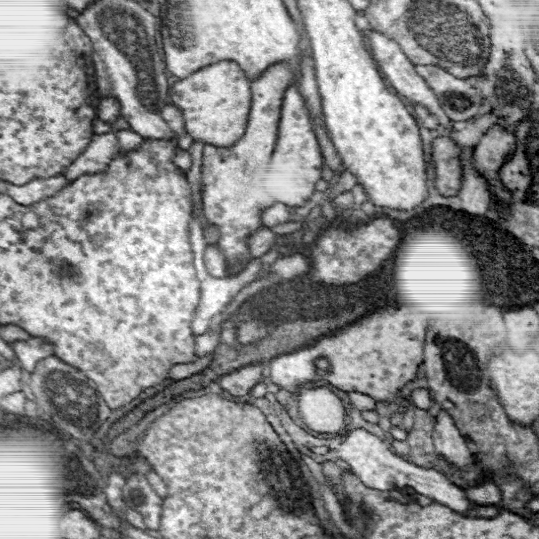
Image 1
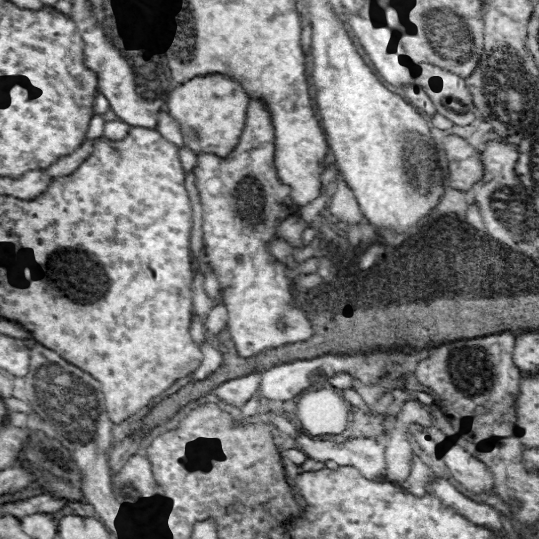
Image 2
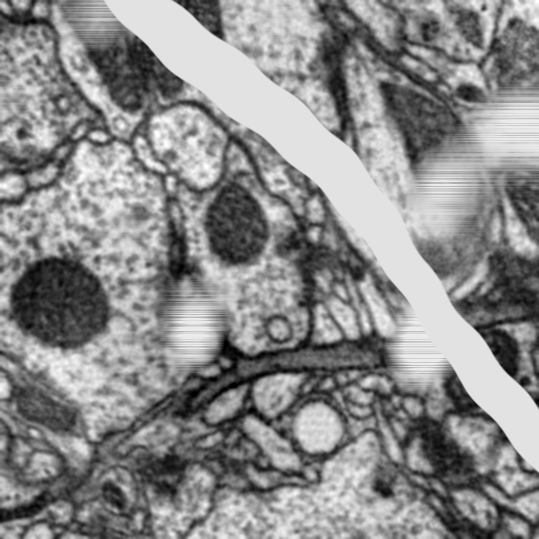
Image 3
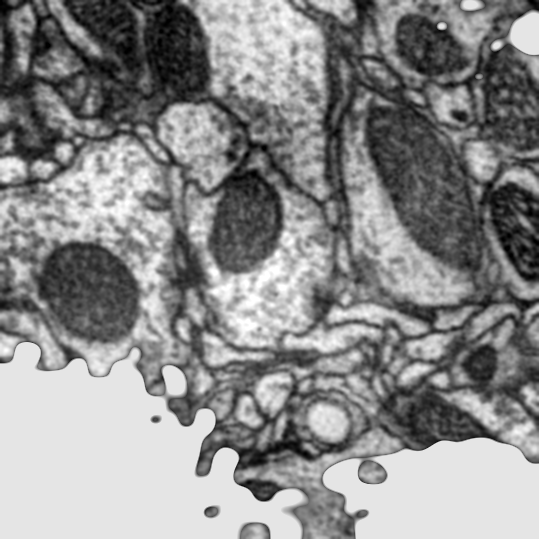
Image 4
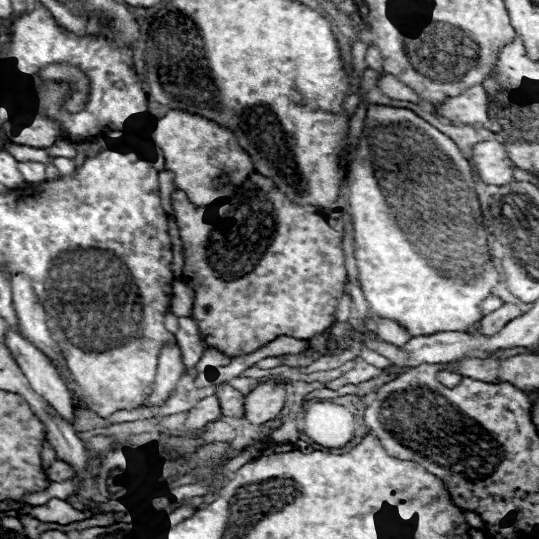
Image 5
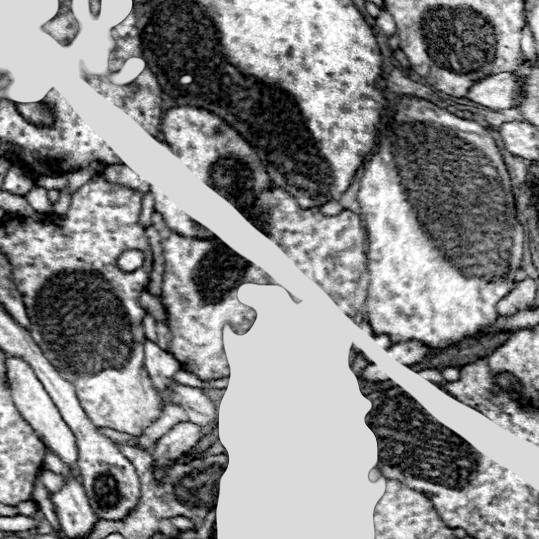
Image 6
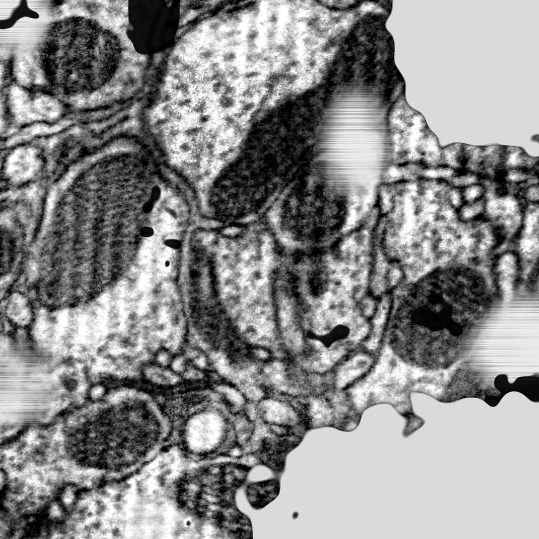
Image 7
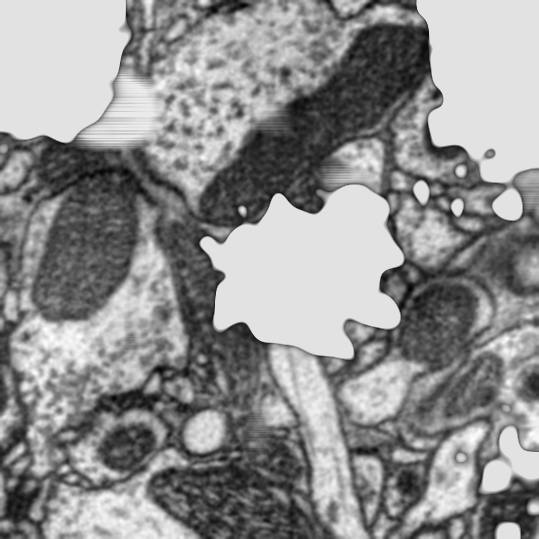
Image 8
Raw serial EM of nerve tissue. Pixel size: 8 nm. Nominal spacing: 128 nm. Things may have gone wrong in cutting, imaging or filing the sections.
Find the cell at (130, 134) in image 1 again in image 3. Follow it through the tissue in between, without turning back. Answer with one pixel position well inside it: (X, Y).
(98, 137)

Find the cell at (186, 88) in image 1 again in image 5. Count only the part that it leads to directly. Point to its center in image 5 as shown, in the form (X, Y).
(208, 165)

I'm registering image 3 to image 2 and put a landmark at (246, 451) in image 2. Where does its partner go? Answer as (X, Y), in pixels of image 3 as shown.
(230, 466)

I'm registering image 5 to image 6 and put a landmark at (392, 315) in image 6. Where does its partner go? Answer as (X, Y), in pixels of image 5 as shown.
(387, 322)

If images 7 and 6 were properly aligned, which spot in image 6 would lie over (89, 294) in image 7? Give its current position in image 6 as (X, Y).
(461, 278)

